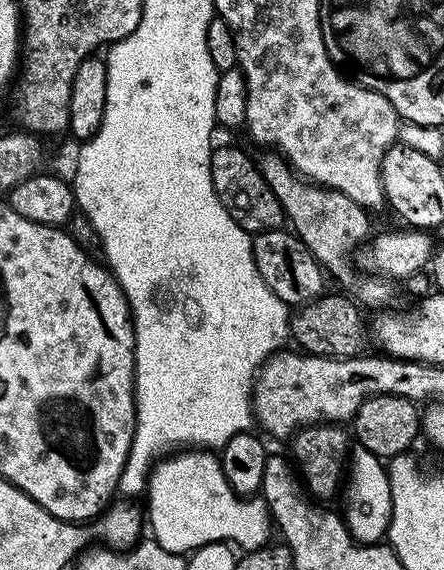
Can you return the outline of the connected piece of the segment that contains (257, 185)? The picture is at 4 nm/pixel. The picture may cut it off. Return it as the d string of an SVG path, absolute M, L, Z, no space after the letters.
M222 145L213 150L210 154L210 174L212 175L212 187L224 203L228 215L240 223L246 232L253 235L263 233L269 229L281 229L284 225L284 214L282 205L272 195L272 187L262 177L257 164L242 149L233 149L230 145Z

